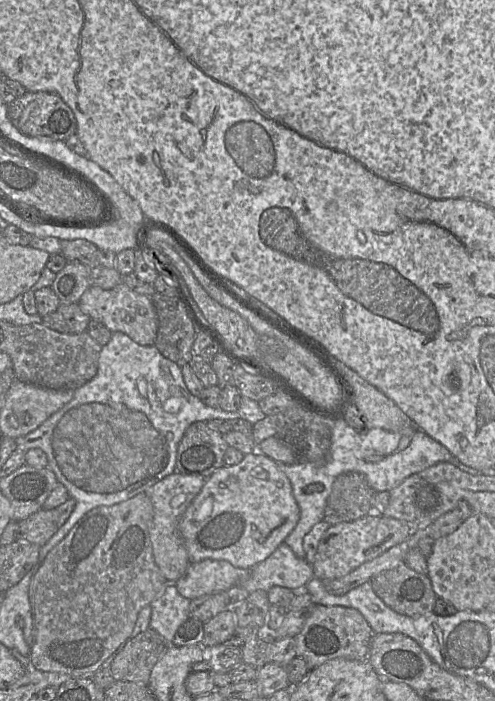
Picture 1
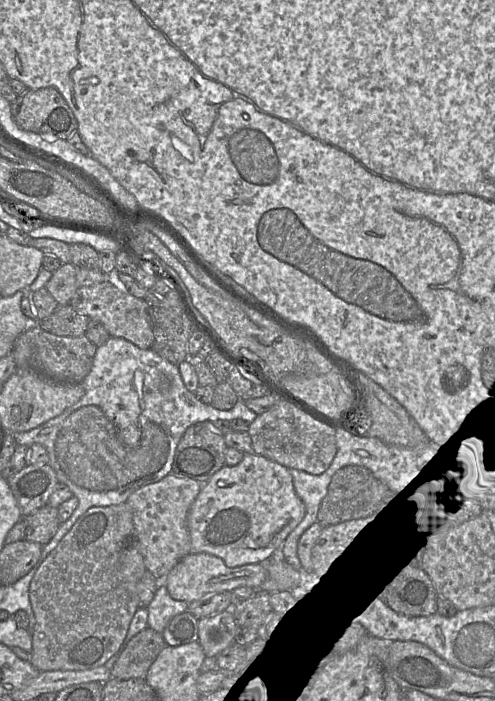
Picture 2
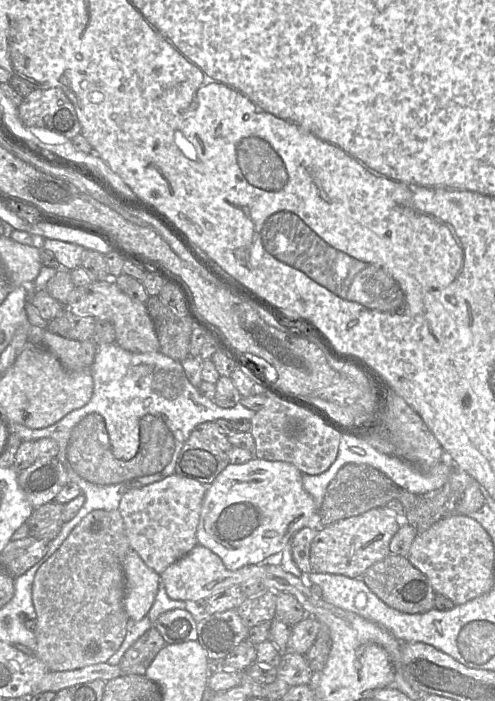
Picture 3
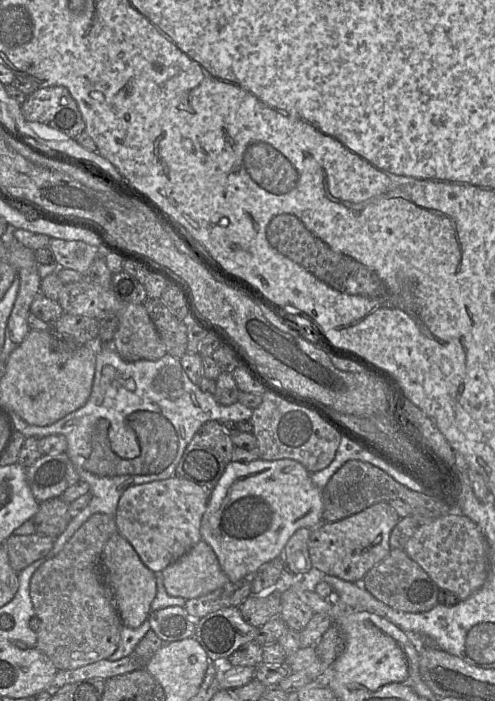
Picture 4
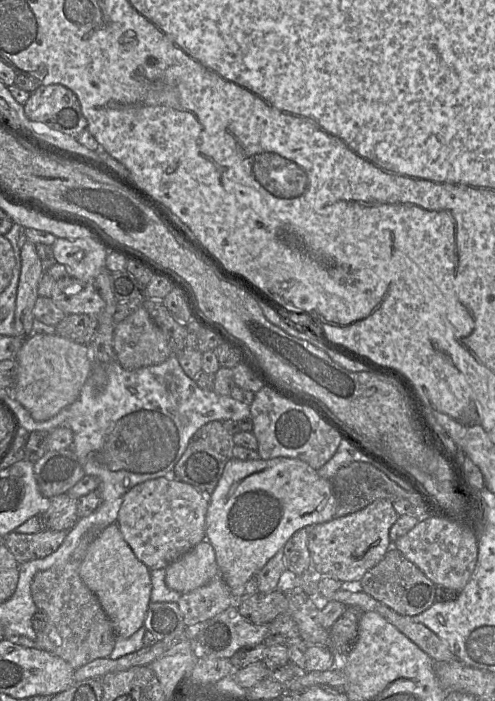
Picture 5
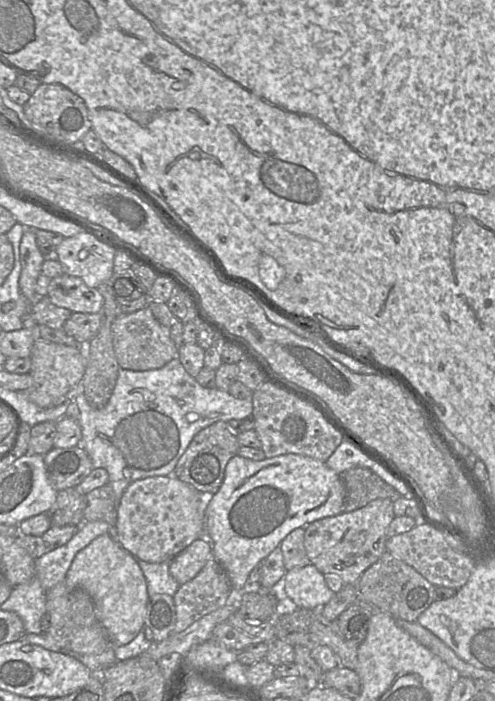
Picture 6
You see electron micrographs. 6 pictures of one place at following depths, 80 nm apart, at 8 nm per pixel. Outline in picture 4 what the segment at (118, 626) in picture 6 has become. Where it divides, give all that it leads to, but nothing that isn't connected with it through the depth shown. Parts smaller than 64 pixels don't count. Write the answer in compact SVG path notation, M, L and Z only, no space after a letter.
M115 533L105 544L100 566L106 583L112 589L116 608L124 626L140 627L151 612L151 603L156 596L156 573L140 559L132 545L119 533Z

